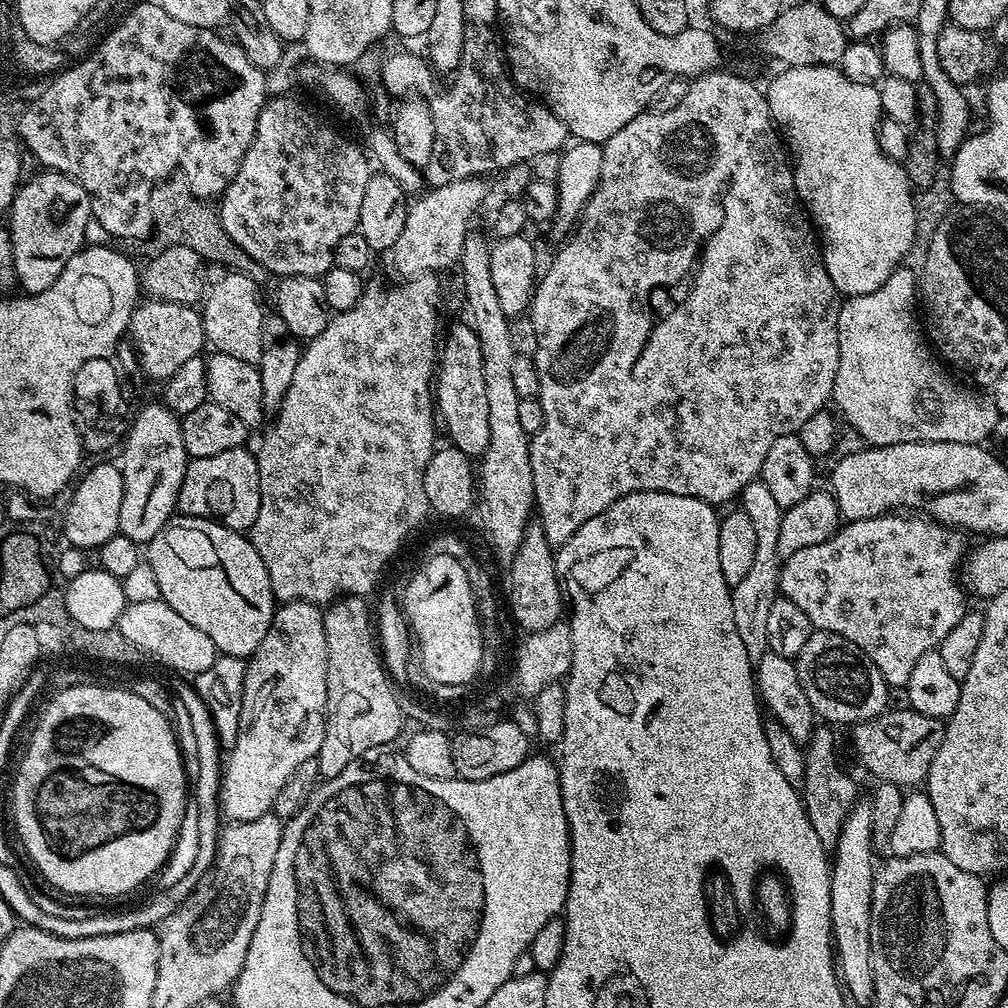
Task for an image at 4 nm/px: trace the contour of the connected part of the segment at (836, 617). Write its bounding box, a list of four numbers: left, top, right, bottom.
[779,514,970,690]

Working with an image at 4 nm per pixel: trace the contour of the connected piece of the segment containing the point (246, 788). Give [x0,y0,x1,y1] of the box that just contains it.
[220,600,328,822]

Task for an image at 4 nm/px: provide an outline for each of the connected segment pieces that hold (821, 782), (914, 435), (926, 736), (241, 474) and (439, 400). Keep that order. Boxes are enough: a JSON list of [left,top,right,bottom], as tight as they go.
[[802,726,858,850],[831,268,1001,448],[851,706,945,786],[176,447,260,532],[434,322,490,458]]

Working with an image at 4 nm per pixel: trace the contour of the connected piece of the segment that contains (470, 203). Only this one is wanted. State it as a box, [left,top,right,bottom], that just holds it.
[390,177,488,278]

